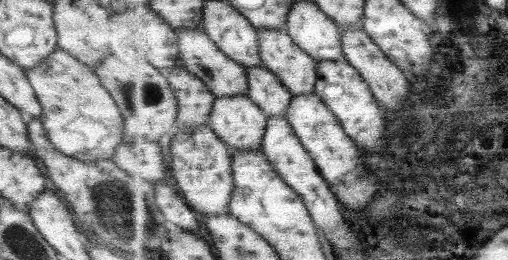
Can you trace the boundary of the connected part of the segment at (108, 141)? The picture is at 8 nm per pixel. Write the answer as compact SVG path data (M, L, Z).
M57 47L44 61L26 69L26 73L40 102L40 120L52 146L80 162L111 160L123 141L124 119L92 68Z

